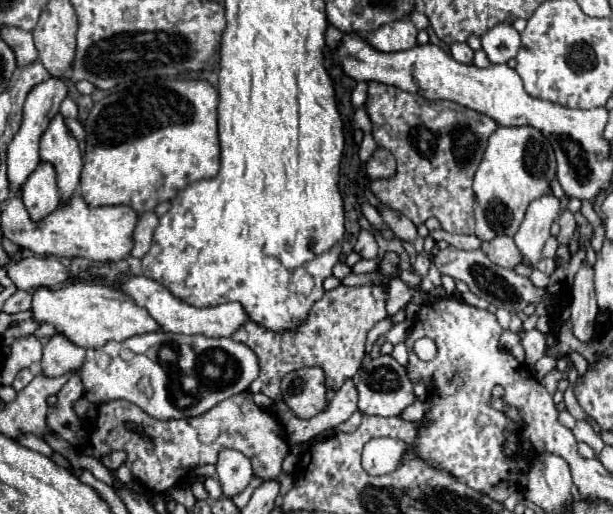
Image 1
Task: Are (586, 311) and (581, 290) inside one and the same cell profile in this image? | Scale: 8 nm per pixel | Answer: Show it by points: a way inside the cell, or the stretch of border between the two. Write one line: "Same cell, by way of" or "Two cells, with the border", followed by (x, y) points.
Same cell, by way of (584, 301)

